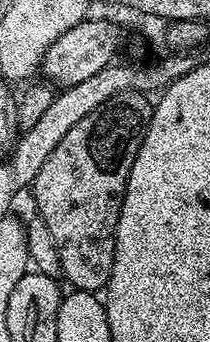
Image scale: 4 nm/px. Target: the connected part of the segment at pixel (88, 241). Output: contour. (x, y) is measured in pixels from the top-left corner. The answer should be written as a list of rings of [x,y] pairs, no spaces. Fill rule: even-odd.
[[[143,92],[114,94],[71,127],[46,162],[42,163],[36,180],[31,184],[30,193],[36,199],[35,215],[41,216],[46,222],[46,230],[50,230],[50,238],[54,238],[54,246],[58,250],[63,279],[68,279],[73,289],[93,294],[107,289],[108,279],[114,270],[116,227],[128,175],[150,126],[153,107],[153,101]]]

